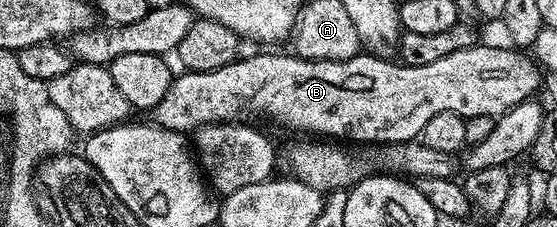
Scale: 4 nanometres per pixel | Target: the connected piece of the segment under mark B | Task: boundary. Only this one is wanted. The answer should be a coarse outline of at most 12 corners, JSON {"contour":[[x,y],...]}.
{"contour":[[293,53],[182,72],[153,125],[245,110],[330,140],[413,142],[432,116],[497,116],[540,90],[533,57],[433,64]]}

